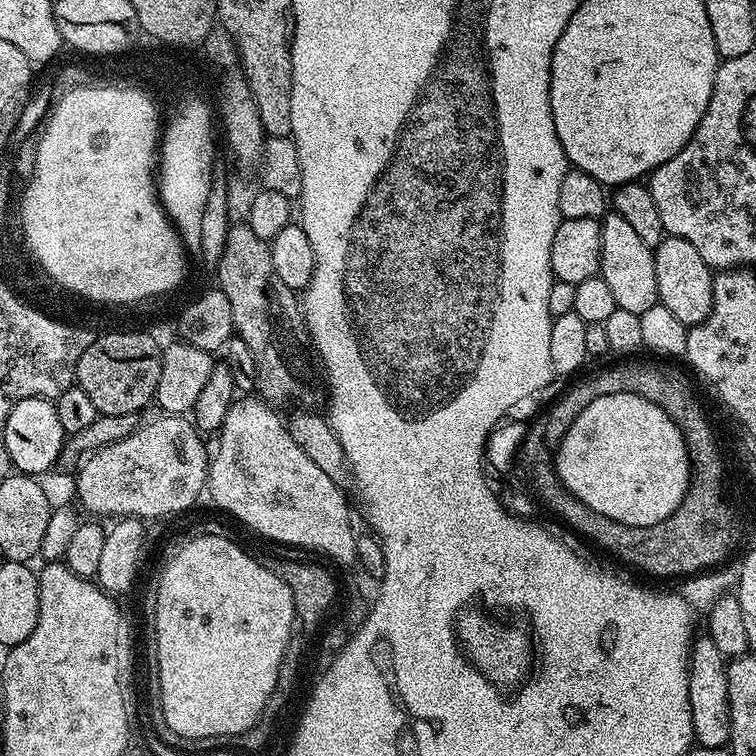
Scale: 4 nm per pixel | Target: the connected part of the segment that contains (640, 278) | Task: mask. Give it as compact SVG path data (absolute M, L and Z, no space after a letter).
M609 211L600 220L602 230L602 254L600 255L600 271L598 275L610 286L614 294L614 302L617 308L630 310L630 314L639 316L658 303L658 278L654 270L656 254L654 249L642 242L642 237L635 232L622 218L622 214Z

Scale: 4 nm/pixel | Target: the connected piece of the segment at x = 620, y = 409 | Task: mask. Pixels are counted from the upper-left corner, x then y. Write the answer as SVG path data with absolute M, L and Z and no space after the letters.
M606 394L594 398L594 402L574 418L574 426L570 426L555 445L554 463L558 478L574 498L586 502L590 510L598 510L598 514L606 514L606 518L626 526L654 526L670 518L684 501L694 471L683 431L676 421L654 402L638 398L638 394Z

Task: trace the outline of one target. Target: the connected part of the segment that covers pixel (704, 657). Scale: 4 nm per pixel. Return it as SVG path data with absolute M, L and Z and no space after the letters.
M700 634L692 641L692 655L688 657L688 689L690 690L690 718L692 735L701 748L722 748L731 741L730 698L726 690L728 660L714 646L707 634Z

